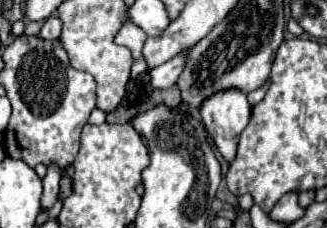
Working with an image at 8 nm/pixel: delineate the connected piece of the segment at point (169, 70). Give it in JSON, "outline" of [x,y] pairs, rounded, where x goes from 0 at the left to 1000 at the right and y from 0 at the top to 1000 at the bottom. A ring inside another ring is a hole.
{"outline":[[[554,228],[547,246],[505,272],[498,289],[456,307],[456,368],[462,368],[468,395],[511,395],[541,360],[541,342],[547,342],[547,325],[560,316],[560,289],[566,289],[566,237],[572,228]]]}

